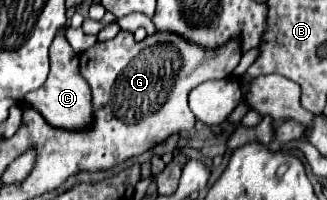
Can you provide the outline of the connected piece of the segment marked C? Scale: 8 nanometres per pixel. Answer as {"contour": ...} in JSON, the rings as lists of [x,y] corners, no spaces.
{"contour":[[[59,33],[53,39],[51,49],[49,49],[49,57],[51,57],[51,71],[49,71],[47,81],[43,83],[41,89],[31,91],[25,101],[31,107],[35,107],[51,127],[65,129],[65,131],[87,131],[93,125],[91,119],[95,119],[93,117],[93,103],[91,103],[91,87],[81,77],[79,57],[63,33]]]}

